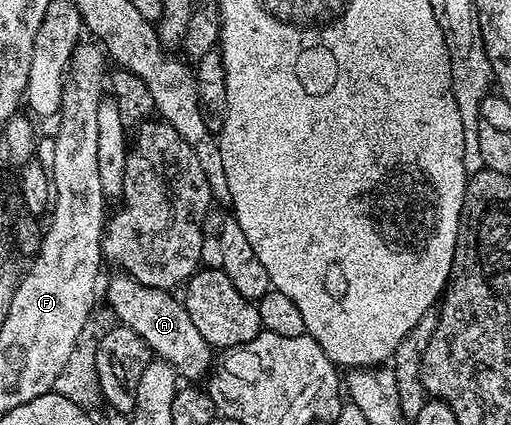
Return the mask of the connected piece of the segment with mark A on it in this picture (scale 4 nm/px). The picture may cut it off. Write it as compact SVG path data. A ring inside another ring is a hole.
M121 271L115 272L115 274L115 277L107 285L105 282L104 293L106 289L106 301L110 304L111 311L118 316L117 320L132 331L136 331L136 335L140 335L140 339L144 339L144 343L150 348L151 354L157 360L169 363L179 378L185 379L190 383L197 382L199 380L197 377L205 378L212 368L216 353L204 339L204 335L200 335L200 331L196 331L185 304L179 298L177 301L173 292L157 289L156 287L148 287L144 283L140 283L135 277L130 277L127 273Z

